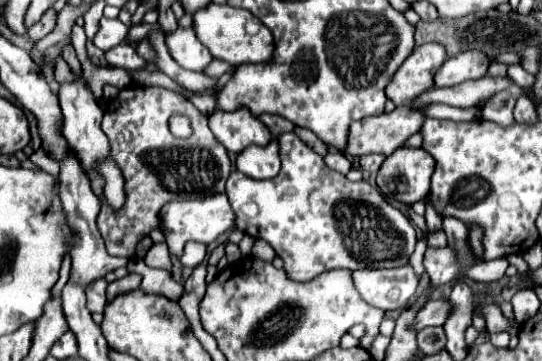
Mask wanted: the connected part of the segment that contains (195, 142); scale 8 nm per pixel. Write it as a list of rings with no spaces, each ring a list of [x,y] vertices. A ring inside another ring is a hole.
[[[128,86],[106,104],[102,130],[110,140],[112,158],[122,168],[126,178],[126,204],[112,216],[112,210],[102,202],[98,214],[98,230],[106,242],[108,254],[132,258],[140,236],[158,226],[158,212],[170,200],[206,198],[222,194],[232,172],[232,162],[224,146],[214,138],[208,116],[180,94],[158,86]],[[172,112],[186,112],[192,120],[194,134],[186,140],[174,138],[168,130]]]

